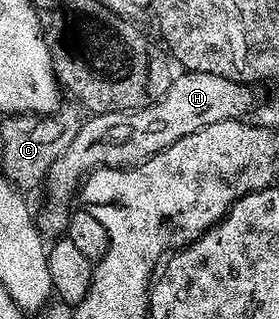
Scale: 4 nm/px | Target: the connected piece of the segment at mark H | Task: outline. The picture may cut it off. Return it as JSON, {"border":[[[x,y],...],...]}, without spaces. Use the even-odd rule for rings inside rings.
{"border":[[[180,72],[175,75],[162,100],[150,104],[141,110],[119,110],[118,112],[106,112],[105,114],[94,114],[85,117],[80,124],[78,136],[74,136],[74,141],[70,143],[70,148],[54,160],[46,179],[48,186],[48,207],[44,211],[39,211],[38,225],[45,235],[60,236],[65,233],[68,225],[70,205],[68,201],[77,197],[82,179],[91,174],[94,170],[99,170],[102,166],[136,166],[139,162],[145,162],[150,156],[170,148],[182,136],[190,136],[210,124],[218,124],[222,120],[231,118],[243,119],[252,110],[252,90],[251,85],[243,82],[235,82],[226,76],[214,76],[210,72]]]}

